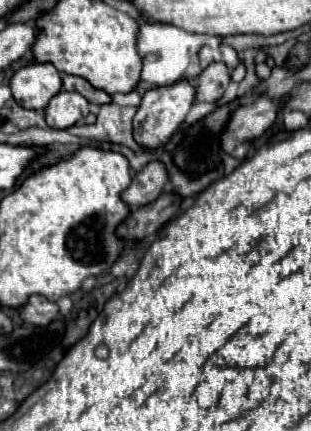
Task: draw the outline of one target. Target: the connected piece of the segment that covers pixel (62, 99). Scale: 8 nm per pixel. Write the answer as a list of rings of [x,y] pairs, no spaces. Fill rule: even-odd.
[[[59,91],[45,107],[45,121],[53,129],[69,129],[89,115],[89,101],[79,93]]]

